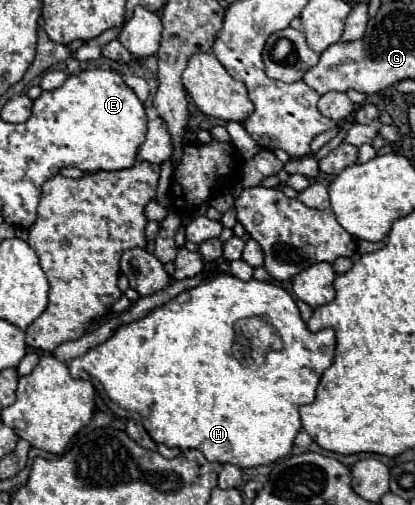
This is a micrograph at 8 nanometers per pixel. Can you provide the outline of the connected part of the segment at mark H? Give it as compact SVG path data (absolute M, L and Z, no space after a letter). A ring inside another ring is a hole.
M216 275L194 289L182 291L162 307L152 309L148 315L132 323L118 325L108 341L90 349L86 355L72 359L68 369L74 379L100 381L106 395L124 409L124 413L116 415L142 423L156 443L180 449L198 449L208 461L216 463L258 467L270 465L290 453L294 437L300 431L298 409L300 405L316 399L320 377L334 363L334 347L334 331L322 329L318 333L310 333L306 323L300 319L294 297L282 287L256 279L242 281L234 275ZM248 317L260 317L278 327L284 347L282 353L274 355L280 363L276 369L264 369L266 365L246 367L236 359L236 339L240 339L240 345L246 345L248 339L238 337L234 325Z

